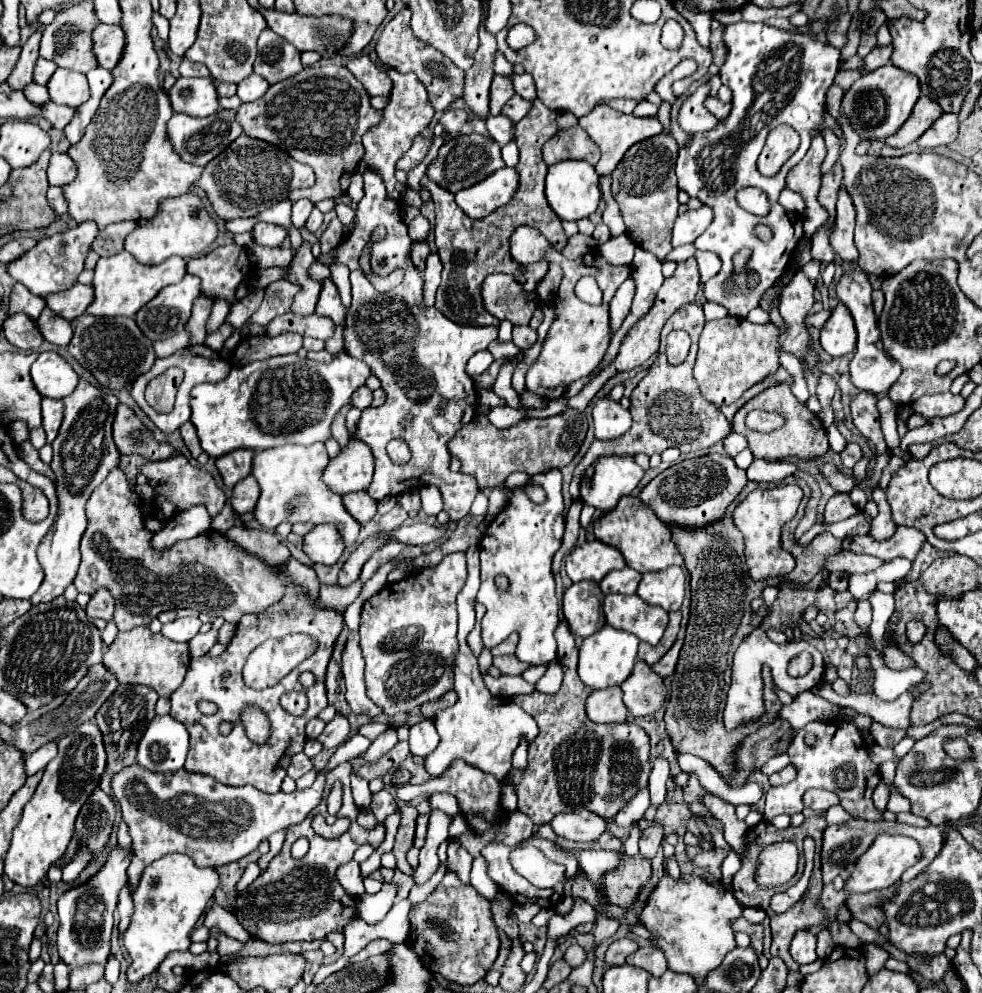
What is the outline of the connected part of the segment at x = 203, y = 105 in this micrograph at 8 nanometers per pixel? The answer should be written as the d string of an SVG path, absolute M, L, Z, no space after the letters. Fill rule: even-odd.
M180 77L170 89L170 103L176 113L186 113L194 117L214 115L218 111L218 95L212 79Z

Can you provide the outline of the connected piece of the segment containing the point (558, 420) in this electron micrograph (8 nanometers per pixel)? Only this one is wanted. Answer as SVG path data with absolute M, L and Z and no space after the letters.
M566 409L548 419L526 419L510 429L496 429L484 415L476 415L468 425L456 431L448 443L448 451L462 463L460 471L472 475L480 489L494 489L504 485L506 477L516 471L536 475L550 469L562 469L578 453L586 431L588 419L576 409Z

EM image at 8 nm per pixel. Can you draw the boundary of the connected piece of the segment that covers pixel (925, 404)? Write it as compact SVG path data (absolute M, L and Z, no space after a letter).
M952 393L930 395L930 397L926 395L926 397L918 399L916 403L912 403L912 409L914 409L918 415L924 415L926 419L958 413L962 407L964 407L964 399L962 399L960 395L952 395Z

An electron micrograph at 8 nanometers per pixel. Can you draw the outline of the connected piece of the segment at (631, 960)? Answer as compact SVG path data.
M644 945L640 947L636 953L628 955L626 959L628 965L634 965L634 967L642 967L646 969L652 977L660 977L666 973L668 969L668 963L666 963L666 957L662 955L662 951L654 945Z

